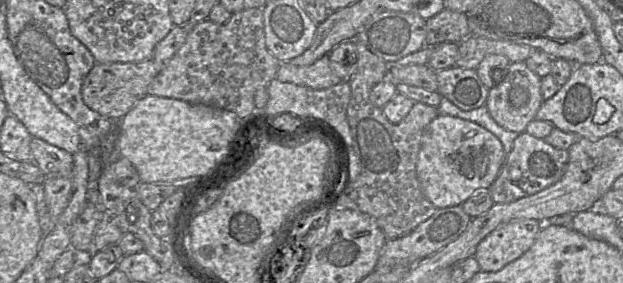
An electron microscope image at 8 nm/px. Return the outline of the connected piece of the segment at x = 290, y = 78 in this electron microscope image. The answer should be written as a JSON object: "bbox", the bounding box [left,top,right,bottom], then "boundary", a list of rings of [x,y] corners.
{"bbox":[276,54,342,89],"boundary":[[[328,54],[308,66],[296,66],[289,61],[281,62],[276,79],[313,89],[325,89],[342,81],[333,72]]]}

